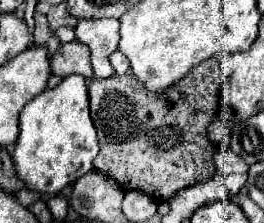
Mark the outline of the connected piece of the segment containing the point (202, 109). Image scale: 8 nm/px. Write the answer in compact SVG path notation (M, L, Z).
M217 56L165 92L141 92L141 82L133 74L91 80L87 90L91 118L101 144L93 166L117 180L123 190L141 190L159 202L171 200L187 186L211 180L217 146L207 138L207 126L219 106L219 86Z

